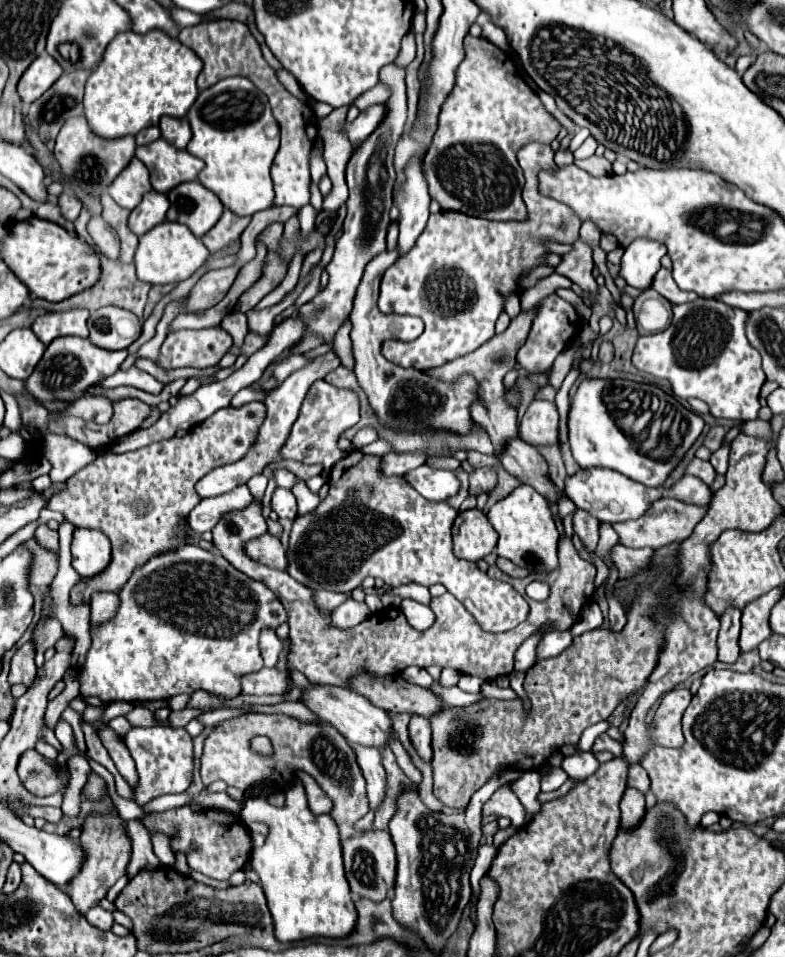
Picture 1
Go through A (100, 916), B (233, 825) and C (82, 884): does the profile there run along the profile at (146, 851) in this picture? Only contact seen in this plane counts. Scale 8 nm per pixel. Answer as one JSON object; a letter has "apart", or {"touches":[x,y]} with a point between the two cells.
{"A":"apart","B":{"touches":[144,827]},"C":{"touches":[129,845]}}

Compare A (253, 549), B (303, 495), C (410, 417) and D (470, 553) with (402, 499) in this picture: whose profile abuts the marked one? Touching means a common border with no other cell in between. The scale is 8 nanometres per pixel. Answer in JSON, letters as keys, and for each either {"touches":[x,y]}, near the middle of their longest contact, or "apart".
{"A":{"touches":[287,559]},"B":{"touches":[312,511]},"C":"apart","D":{"touches":[452,543]}}

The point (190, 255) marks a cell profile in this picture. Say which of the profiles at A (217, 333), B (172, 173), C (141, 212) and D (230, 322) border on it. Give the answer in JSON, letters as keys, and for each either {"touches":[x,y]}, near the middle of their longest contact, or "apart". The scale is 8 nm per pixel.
{"A":"apart","B":"apart","C":{"touches":[152,227]},"D":"apart"}

